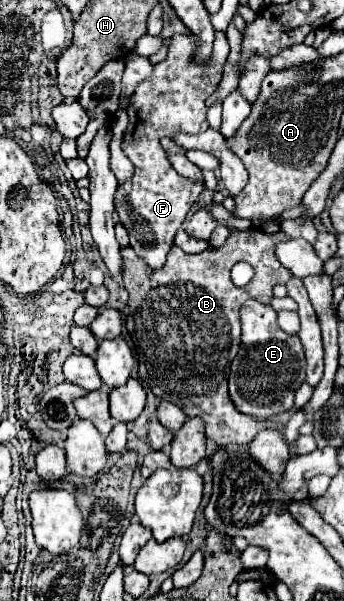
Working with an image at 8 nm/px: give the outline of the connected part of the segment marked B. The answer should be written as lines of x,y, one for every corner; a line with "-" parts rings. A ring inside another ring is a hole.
228,226
230,236
224,246
220,248
206,248
200,254
186,254
178,246
172,246
168,260
164,268
160,270
132,270
132,248
122,248
122,280
130,294
128,302
128,316
126,316
126,328
130,332
130,338
134,342
136,354
138,354
138,366
140,366
140,380
146,388
154,392
154,396
168,400
184,410
188,418
202,418
206,426
206,438
216,442
218,446
226,444
250,444
252,438
266,428
266,422
260,422
252,416
244,416
238,412
228,396
228,364
234,360
238,346
240,346
240,306
248,298
253,298
263,304
270,304
272,300
272,288
276,284
286,284
293,274
280,264
274,250
276,244
288,242
290,236
280,230
276,234
266,234
258,228
250,230
238,230
234,226
-
236,262
248,262
254,268
254,276
250,284
238,288
230,280
230,270

